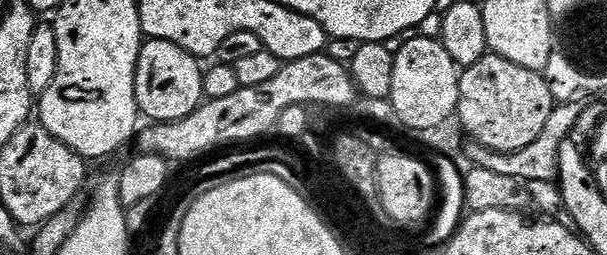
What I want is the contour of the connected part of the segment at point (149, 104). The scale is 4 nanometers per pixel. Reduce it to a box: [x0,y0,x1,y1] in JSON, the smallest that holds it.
[134,39,205,123]

